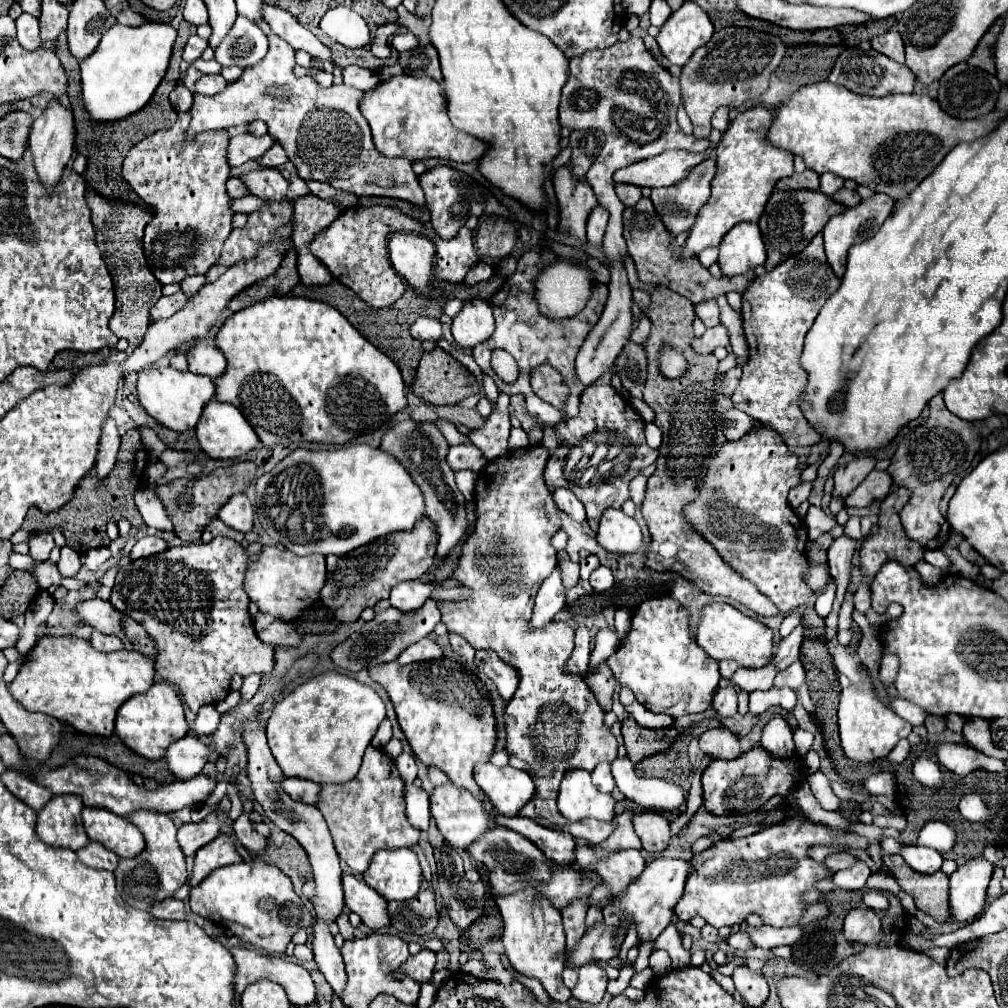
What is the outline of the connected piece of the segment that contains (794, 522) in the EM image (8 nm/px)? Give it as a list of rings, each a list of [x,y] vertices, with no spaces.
[[[760,425],[760,427],[756,427],[754,431],[750,431],[746,437],[742,437],[740,441],[728,441],[728,443],[724,443],[718,451],[714,451],[714,455],[710,457],[710,463],[708,463],[706,483],[704,483],[704,487],[702,487],[700,497],[696,499],[696,503],[690,503],[690,505],[684,509],[686,519],[690,519],[690,523],[698,527],[698,531],[704,535],[704,539],[708,539],[708,541],[716,547],[716,551],[720,551],[720,555],[724,555],[724,561],[730,563],[730,565],[732,565],[736,571],[740,571],[744,577],[748,577],[748,579],[758,587],[758,591],[764,593],[784,615],[796,611],[796,609],[802,607],[802,605],[806,605],[808,599],[814,595],[814,591],[808,587],[808,583],[806,583],[806,579],[804,579],[804,577],[806,577],[806,571],[808,571],[808,559],[806,559],[808,529],[806,529],[806,523],[790,509],[790,503],[788,503],[788,491],[790,491],[794,485],[798,485],[798,483],[800,483],[798,457],[788,451],[788,447],[784,445],[784,441],[782,441],[770,427]]]

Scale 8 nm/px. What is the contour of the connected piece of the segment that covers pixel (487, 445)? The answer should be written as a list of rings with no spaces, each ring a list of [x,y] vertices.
[[[500,393],[496,401],[496,409],[486,419],[482,429],[472,431],[470,441],[484,453],[488,461],[496,461],[508,453],[508,435],[510,435],[510,415],[508,407],[510,395]]]

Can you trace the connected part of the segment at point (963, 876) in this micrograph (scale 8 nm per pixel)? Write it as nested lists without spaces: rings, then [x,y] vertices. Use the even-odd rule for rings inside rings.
[[[984,857],[966,859],[950,875],[950,909],[952,921],[970,921],[980,915],[986,903],[986,889],[994,865]]]

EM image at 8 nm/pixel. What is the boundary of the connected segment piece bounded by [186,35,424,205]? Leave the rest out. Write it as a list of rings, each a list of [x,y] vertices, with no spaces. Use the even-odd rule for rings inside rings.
[[[270,37],[270,49],[266,57],[226,85],[218,95],[194,95],[192,123],[186,131],[188,137],[196,137],[212,129],[230,129],[236,125],[248,125],[250,121],[264,121],[268,133],[284,147],[288,159],[296,165],[302,179],[314,179],[330,183],[334,189],[348,191],[356,197],[362,195],[386,195],[404,199],[416,205],[424,205],[424,193],[418,185],[418,177],[412,171],[412,161],[396,157],[388,159],[376,151],[370,135],[370,125],[360,113],[360,101],[366,91],[358,91],[346,85],[332,85],[318,89],[310,77],[296,79],[292,69],[296,65],[294,49],[280,37]],[[284,83],[290,87],[292,97],[278,101],[266,95],[266,87]]]

